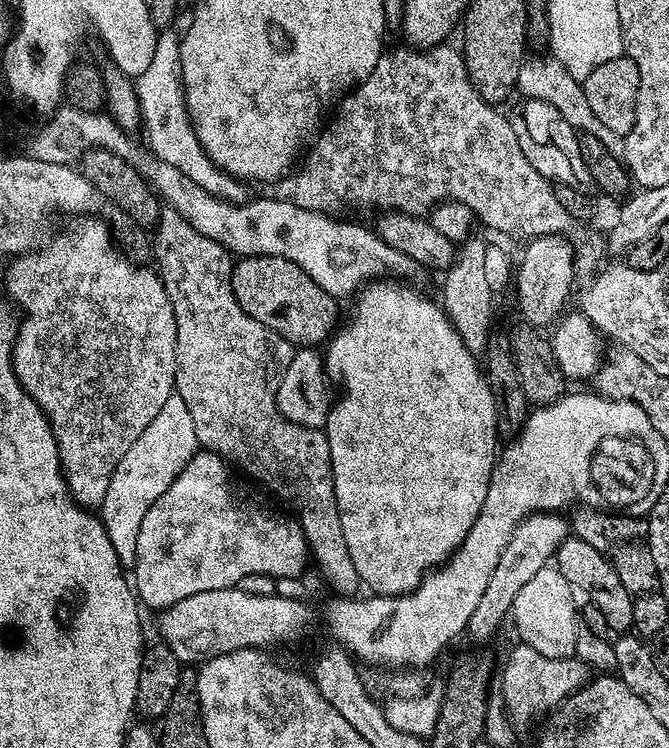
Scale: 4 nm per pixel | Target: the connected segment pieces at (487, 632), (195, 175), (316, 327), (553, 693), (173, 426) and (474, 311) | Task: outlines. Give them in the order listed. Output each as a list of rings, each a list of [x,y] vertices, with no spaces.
[[[533,512],[524,517],[524,520],[514,530],[510,542],[502,550],[502,558],[498,558],[498,566],[494,566],[494,574],[490,574],[490,586],[486,586],[486,594],[482,594],[482,599],[478,601],[476,609],[470,613],[470,622],[466,629],[466,636],[469,636],[474,643],[478,644],[491,638],[500,628],[500,623],[506,620],[511,613],[514,598],[518,598],[518,590],[538,574],[538,570],[549,567],[550,561],[555,557],[558,546],[567,540],[570,535],[570,524],[567,519],[563,520],[563,515],[555,512]]]
[[[164,30],[157,35],[154,58],[150,58],[150,66],[146,66],[146,70],[135,77],[134,83],[140,99],[142,133],[144,132],[149,148],[156,155],[153,157],[161,164],[174,166],[174,170],[182,170],[182,174],[186,174],[194,186],[202,186],[202,190],[206,190],[206,194],[214,194],[214,198],[222,198],[231,204],[242,204],[249,199],[249,185],[218,168],[192,129],[192,119],[180,83],[180,36],[177,33]]]
[[[246,256],[237,259],[232,265],[232,289],[242,310],[294,346],[323,345],[337,327],[337,297],[322,290],[314,278],[286,258]]]
[[[523,642],[517,643],[517,648],[508,656],[508,661],[504,664],[504,677],[500,680],[499,695],[504,697],[504,711],[507,712],[509,720],[517,729],[524,728],[527,724],[532,724],[536,719],[547,717],[553,708],[558,707],[567,696],[583,688],[590,679],[590,668],[583,661],[571,656],[566,658],[548,658],[546,654],[540,654]]]
[[[173,394],[166,398],[166,406],[158,410],[158,415],[138,434],[138,442],[122,454],[122,462],[114,470],[114,478],[110,478],[110,486],[106,489],[106,498],[100,503],[98,515],[104,521],[104,529],[110,538],[110,546],[114,546],[114,554],[118,554],[118,562],[128,570],[135,565],[136,547],[138,546],[138,530],[142,530],[142,518],[146,518],[146,510],[166,494],[170,482],[182,474],[186,462],[198,450],[194,434],[194,418],[190,418],[190,410],[186,410],[186,402]]]
[[[473,234],[459,245],[456,261],[443,273],[444,300],[442,299],[442,307],[450,318],[454,330],[458,330],[458,334],[464,339],[465,346],[473,354],[483,353],[488,346],[488,337],[493,331],[492,300],[494,300],[494,294],[485,277],[488,244],[480,241],[478,236]]]

